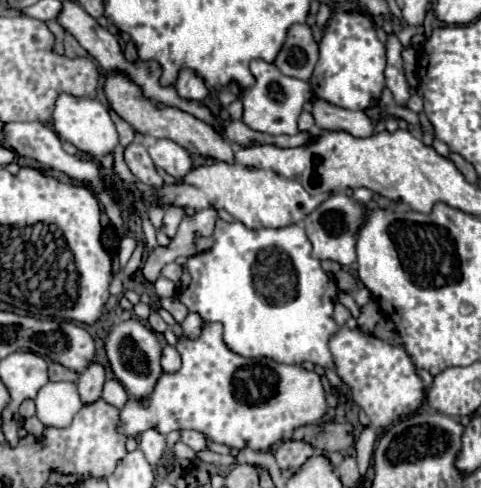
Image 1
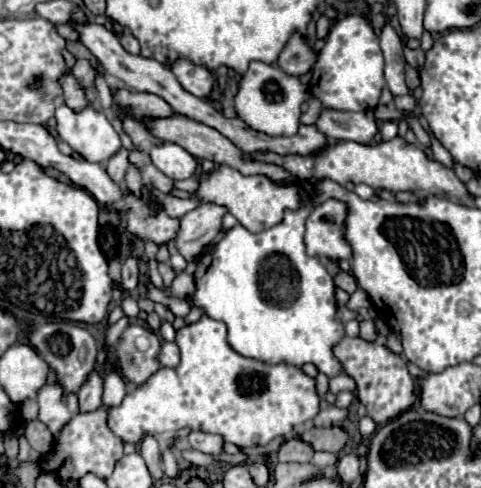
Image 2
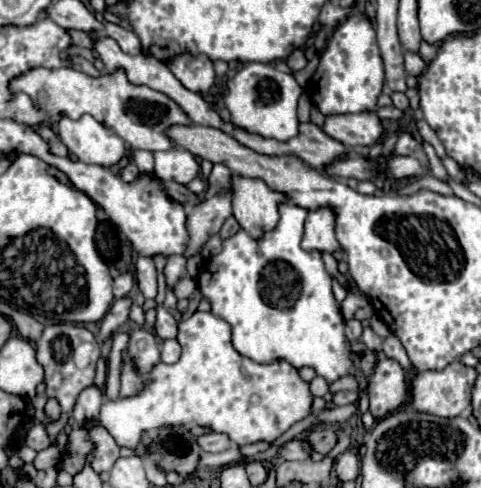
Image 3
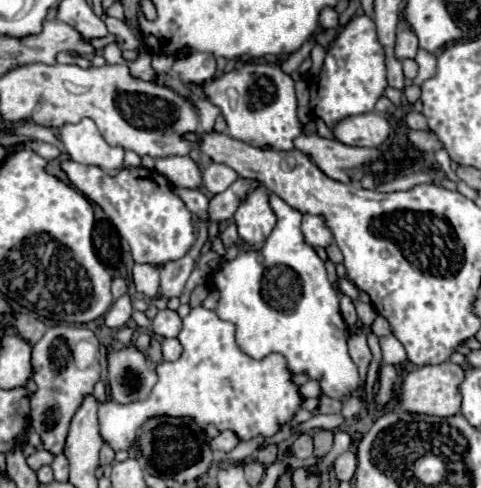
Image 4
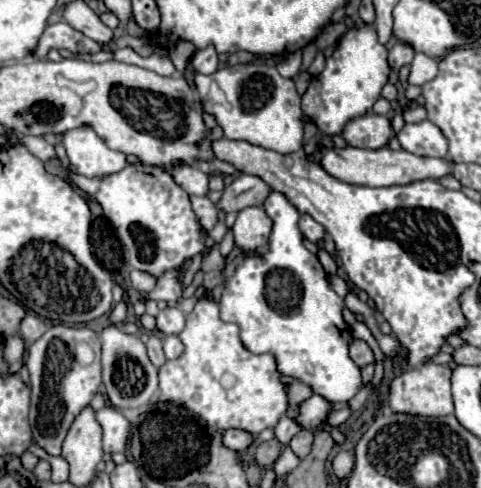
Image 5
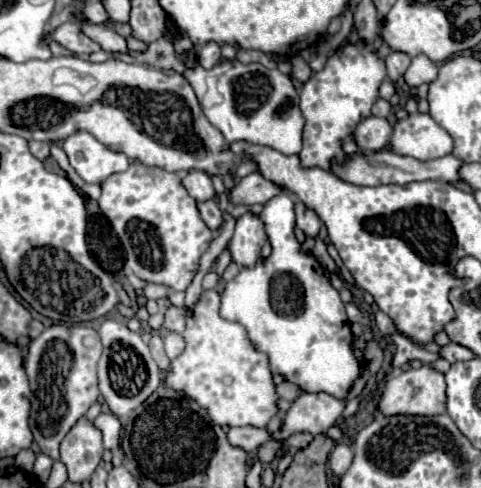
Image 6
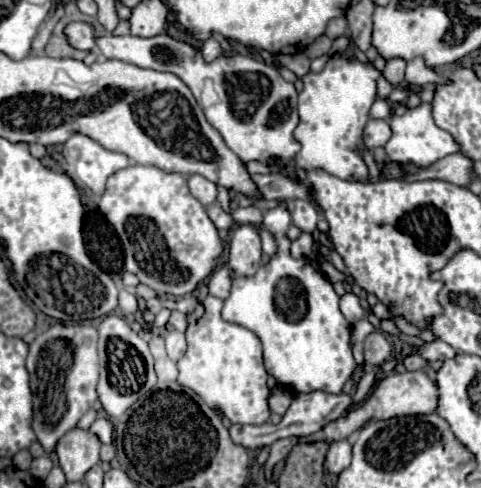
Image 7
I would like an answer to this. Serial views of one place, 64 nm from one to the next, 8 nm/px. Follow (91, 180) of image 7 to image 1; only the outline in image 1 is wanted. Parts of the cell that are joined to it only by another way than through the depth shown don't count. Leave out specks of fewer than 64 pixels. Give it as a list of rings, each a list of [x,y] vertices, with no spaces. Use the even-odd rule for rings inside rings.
[[[62,92],[56,100],[52,118],[54,118],[56,134],[62,140],[74,144],[78,150],[82,150],[90,156],[104,156],[104,154],[112,152],[114,146],[118,144],[118,132],[116,132],[116,126],[110,118],[110,114],[108,114],[108,108],[96,98],[78,98],[74,94]]]

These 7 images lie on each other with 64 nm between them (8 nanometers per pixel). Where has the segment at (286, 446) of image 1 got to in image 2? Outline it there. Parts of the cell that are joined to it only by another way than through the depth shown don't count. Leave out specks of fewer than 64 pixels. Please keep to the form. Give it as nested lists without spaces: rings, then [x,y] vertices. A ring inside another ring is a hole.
[[[292,438],[288,442],[284,442],[278,450],[278,462],[298,462],[298,464],[306,464],[306,462],[312,462],[312,456],[314,456],[314,450],[310,444],[298,440],[298,438]]]

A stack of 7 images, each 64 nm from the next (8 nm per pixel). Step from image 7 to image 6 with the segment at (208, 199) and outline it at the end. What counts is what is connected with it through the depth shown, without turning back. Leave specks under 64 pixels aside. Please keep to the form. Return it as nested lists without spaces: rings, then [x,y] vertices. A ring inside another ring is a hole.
[[[190,170],[182,174],[182,186],[194,200],[210,200],[214,196],[214,186],[208,174],[202,170]]]

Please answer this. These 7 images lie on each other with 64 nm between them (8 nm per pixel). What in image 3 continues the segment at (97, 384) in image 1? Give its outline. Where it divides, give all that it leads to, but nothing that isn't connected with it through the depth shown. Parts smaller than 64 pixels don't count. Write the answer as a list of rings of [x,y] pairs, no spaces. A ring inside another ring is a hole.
[[[96,384],[84,388],[76,400],[76,406],[72,410],[72,418],[76,420],[76,424],[84,424],[86,420],[90,418],[96,418],[98,412],[100,412],[100,406],[102,406],[102,400],[104,400],[104,394],[102,394],[102,388],[98,388]]]

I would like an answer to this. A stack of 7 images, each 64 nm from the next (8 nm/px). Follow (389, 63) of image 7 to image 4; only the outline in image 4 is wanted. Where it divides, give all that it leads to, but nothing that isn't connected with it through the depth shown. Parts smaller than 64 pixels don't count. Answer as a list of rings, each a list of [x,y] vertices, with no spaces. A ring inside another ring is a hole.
[[[402,2],[402,12],[398,18],[398,36],[396,36],[396,58],[400,60],[414,58],[418,52],[418,36],[404,18],[404,6],[406,2]]]

